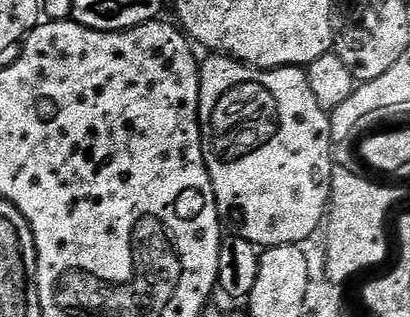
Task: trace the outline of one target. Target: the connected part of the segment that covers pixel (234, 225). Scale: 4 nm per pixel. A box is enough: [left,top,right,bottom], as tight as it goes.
[199,53,331,249]

